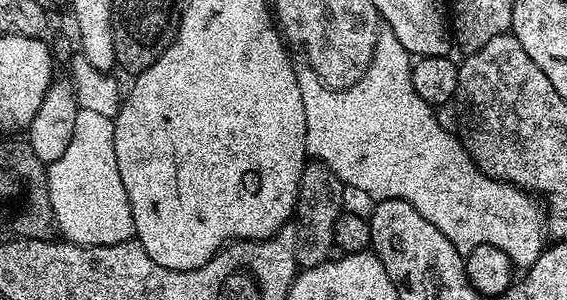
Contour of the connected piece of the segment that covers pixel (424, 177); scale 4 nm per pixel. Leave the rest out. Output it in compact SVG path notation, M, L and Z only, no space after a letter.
M381 28L375 40L373 59L367 72L345 90L331 90L319 84L314 70L304 64L296 67L299 93L303 96L303 116L307 120L305 149L310 159L324 162L346 187L382 202L388 198L403 200L418 210L423 220L431 220L451 244L462 252L476 248L481 242L490 242L503 248L514 267L525 268L539 260L547 245L547 218L538 199L528 190L520 190L509 182L488 178L477 169L456 133L441 127L434 107L429 106L415 92L411 84L413 62L407 48L388 28Z

